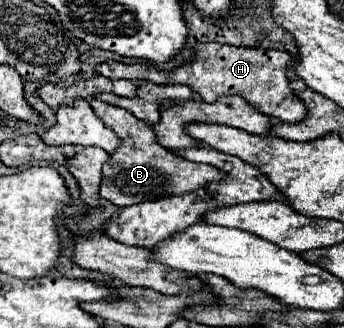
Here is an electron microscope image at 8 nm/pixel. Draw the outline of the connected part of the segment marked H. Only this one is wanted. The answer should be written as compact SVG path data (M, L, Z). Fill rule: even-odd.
M203 43L195 45L195 59L175 67L171 71L161 71L153 65L133 63L125 65L121 61L105 61L97 67L99 75L109 79L135 79L135 81L151 81L151 83L181 83L187 87L193 87L195 93L201 95L203 101L215 101L221 95L239 95L249 105L257 107L263 115L269 115L271 119L279 119L285 123L297 123L299 119L305 119L305 105L299 103L297 95L289 87L287 79L287 65L291 61L291 55L287 51L279 49L251 49L251 47L235 47L235 45L219 45L219 43Z

